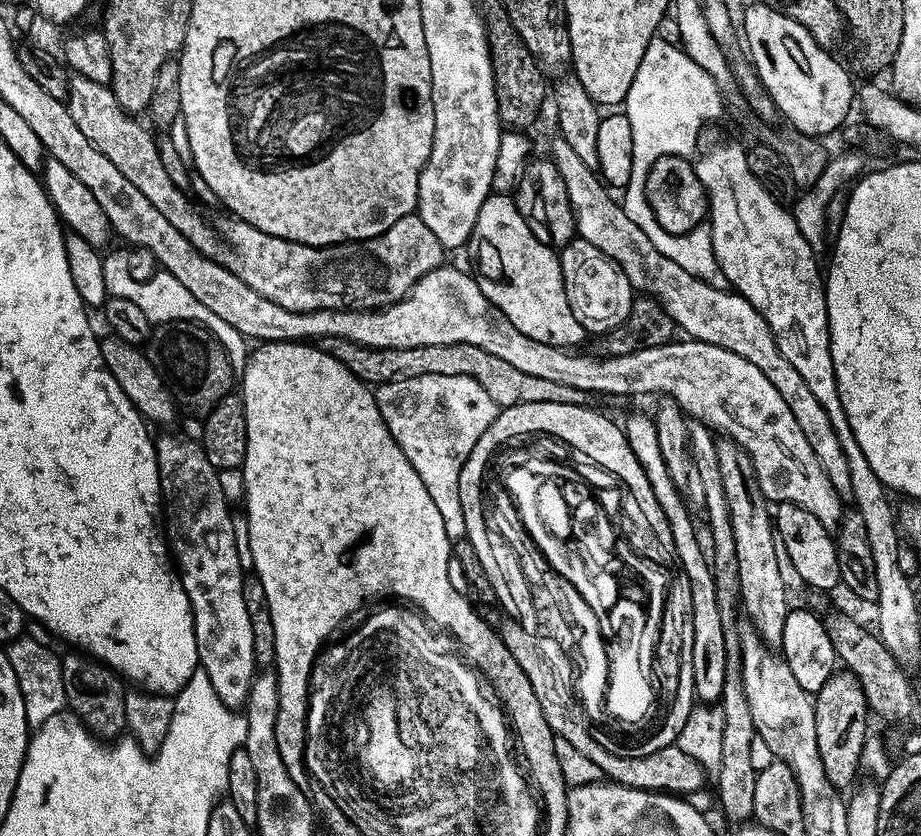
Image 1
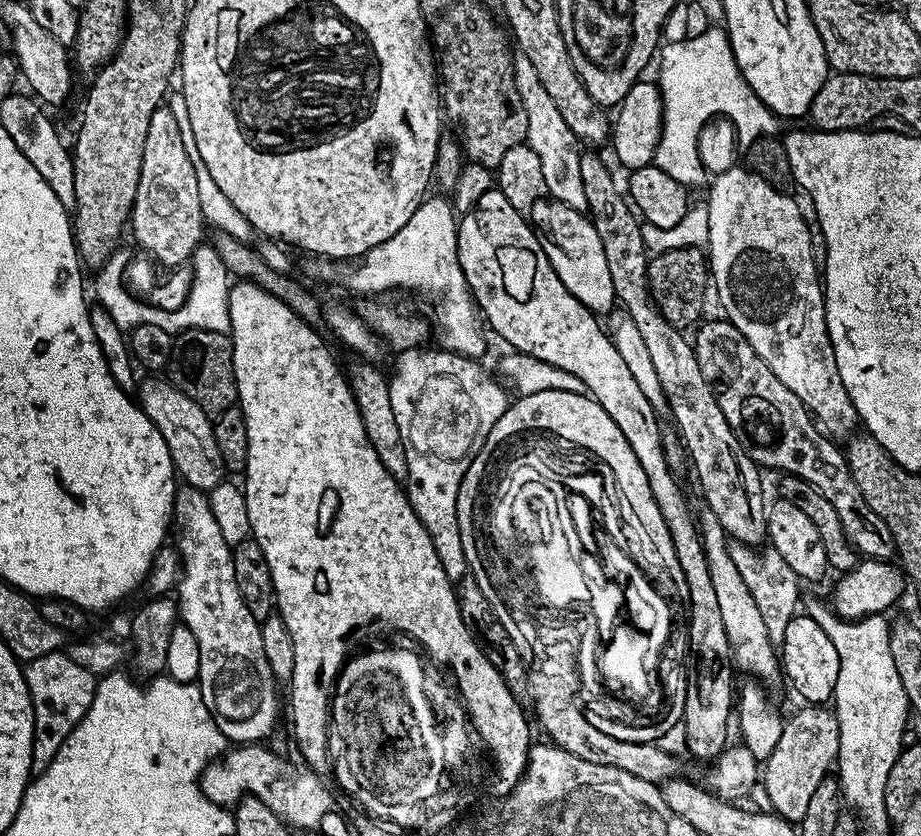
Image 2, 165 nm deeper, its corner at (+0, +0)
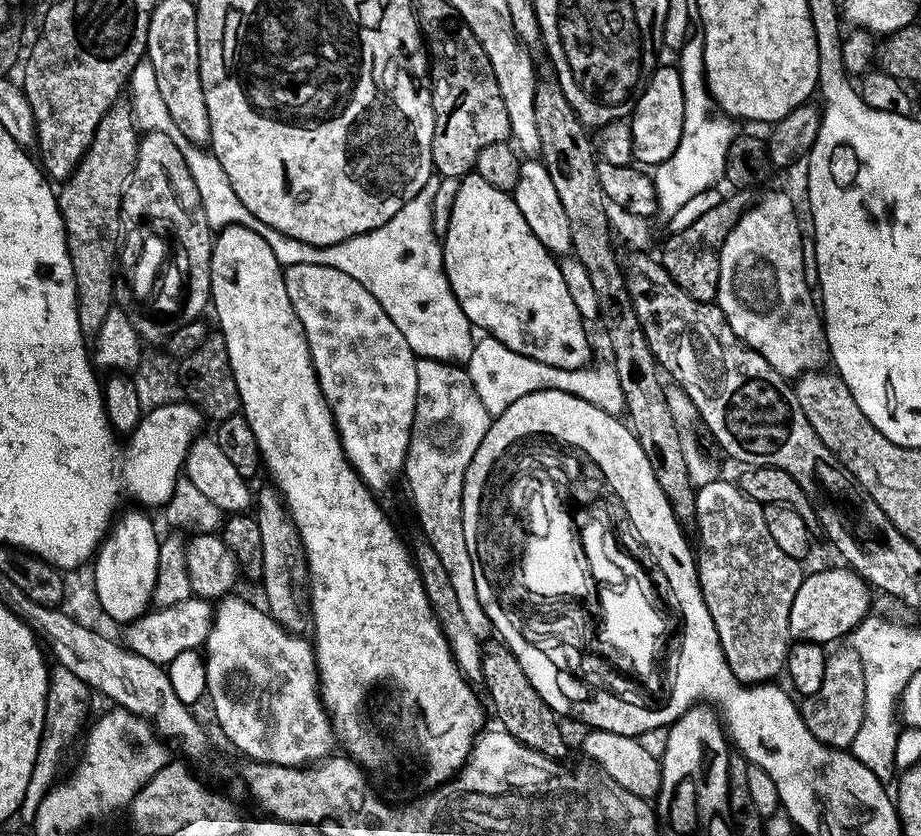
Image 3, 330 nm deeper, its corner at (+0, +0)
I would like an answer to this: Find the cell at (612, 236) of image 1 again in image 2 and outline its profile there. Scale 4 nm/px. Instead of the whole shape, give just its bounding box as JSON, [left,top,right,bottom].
[512,55,587,212]

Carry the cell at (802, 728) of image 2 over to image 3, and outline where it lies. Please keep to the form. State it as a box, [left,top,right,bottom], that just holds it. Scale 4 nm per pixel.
[803,646,866,750]

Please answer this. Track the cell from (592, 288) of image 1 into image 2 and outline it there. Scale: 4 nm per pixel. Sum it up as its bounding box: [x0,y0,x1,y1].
[530,198,617,314]

